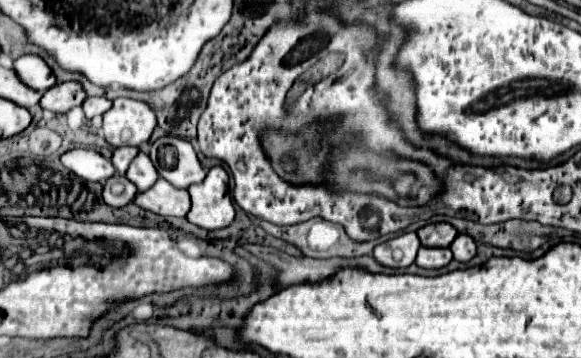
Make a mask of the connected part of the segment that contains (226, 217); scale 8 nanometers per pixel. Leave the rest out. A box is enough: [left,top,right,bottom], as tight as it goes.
[188,166,234,230]

